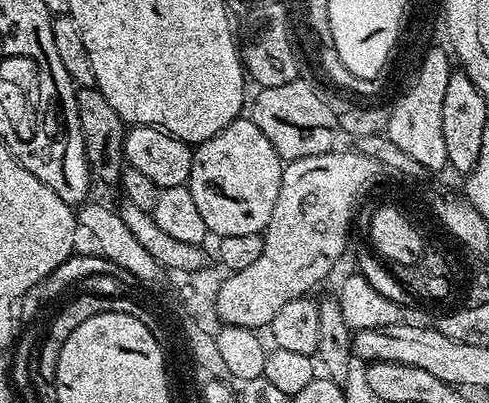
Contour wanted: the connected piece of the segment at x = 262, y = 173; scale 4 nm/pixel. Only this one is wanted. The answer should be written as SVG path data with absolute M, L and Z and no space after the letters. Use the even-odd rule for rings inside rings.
M241 116L235 118L226 128L222 128L222 132L218 132L214 136L210 136L210 140L199 143L192 151L192 167L190 168L190 176L186 183L190 196L194 196L194 204L198 204L198 212L202 212L202 220L206 220L209 231L213 235L225 238L226 236L250 236L251 234L259 234L264 231L270 224L270 216L274 216L274 204L277 203L279 184L282 183L282 174L285 163L278 156L278 152L274 152L274 144L270 144L270 140L266 140L266 136L262 136L262 132L258 128L258 124L254 124L251 117Z

